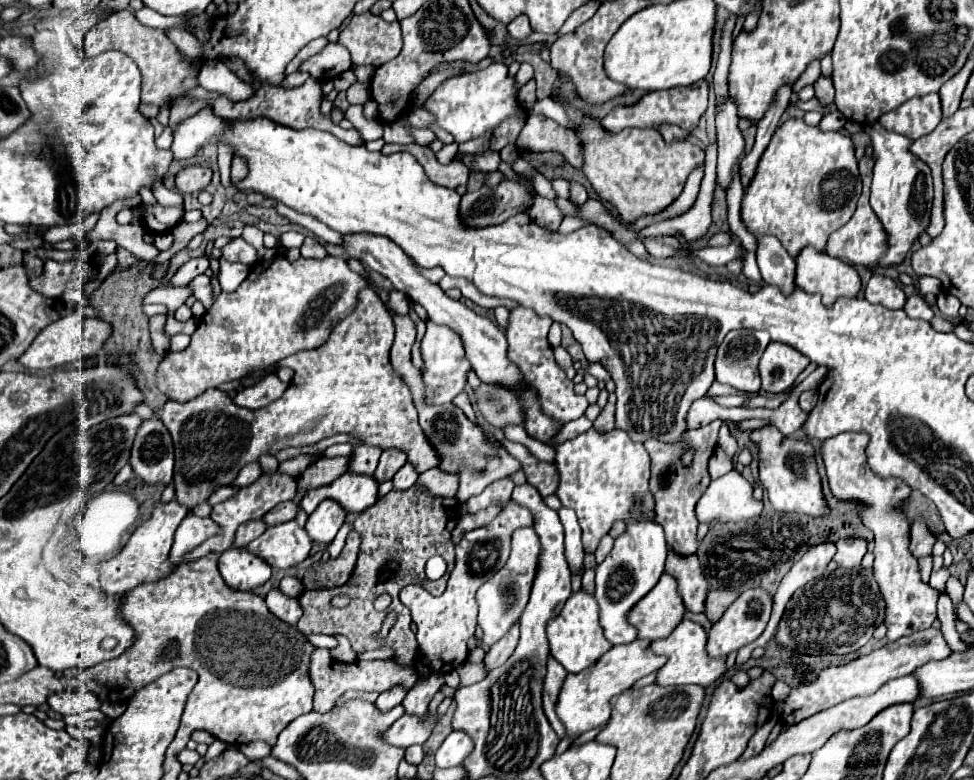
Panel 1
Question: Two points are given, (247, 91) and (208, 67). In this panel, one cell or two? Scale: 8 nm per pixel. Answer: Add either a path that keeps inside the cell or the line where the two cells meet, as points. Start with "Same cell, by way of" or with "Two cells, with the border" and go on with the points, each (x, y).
Same cell, by way of (228, 79)

